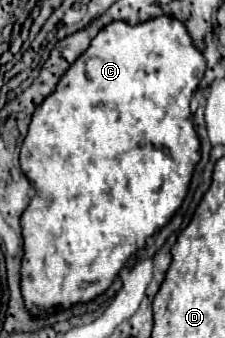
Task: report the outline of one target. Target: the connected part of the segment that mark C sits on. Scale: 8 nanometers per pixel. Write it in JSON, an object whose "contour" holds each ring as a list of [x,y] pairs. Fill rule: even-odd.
{"contour":[[[155,17],[139,25],[129,25],[123,21],[113,21],[107,27],[103,27],[97,37],[91,41],[89,49],[69,67],[69,71],[61,77],[55,93],[51,93],[41,109],[33,113],[29,133],[21,145],[21,169],[27,175],[27,179],[35,187],[35,197],[27,205],[27,209],[21,215],[21,233],[23,233],[23,259],[21,259],[21,293],[25,307],[33,317],[47,317],[55,307],[69,309],[77,303],[87,303],[99,297],[109,289],[113,279],[119,275],[123,265],[137,253],[137,249],[145,247],[145,241],[161,227],[169,223],[169,219],[175,215],[175,211],[181,207],[181,201],[187,193],[193,167],[197,165],[201,151],[199,151],[199,139],[193,129],[189,101],[203,79],[205,73],[205,59],[201,51],[193,45],[193,39],[189,37],[185,25],[177,21],[175,17]]]}

